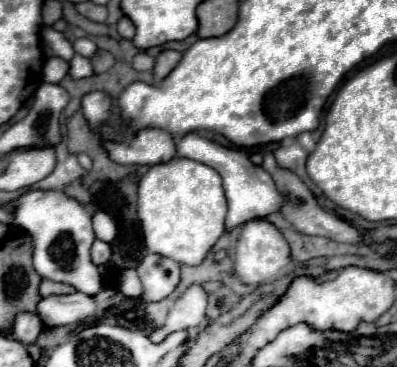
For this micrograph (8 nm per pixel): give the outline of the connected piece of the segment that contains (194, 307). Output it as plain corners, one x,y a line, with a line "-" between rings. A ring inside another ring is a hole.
195,284
181,298
177,298
177,302
167,314
165,326
153,332
153,340
161,342
163,338
167,338
177,330
197,326
205,318
205,310
207,310
207,292
199,284

